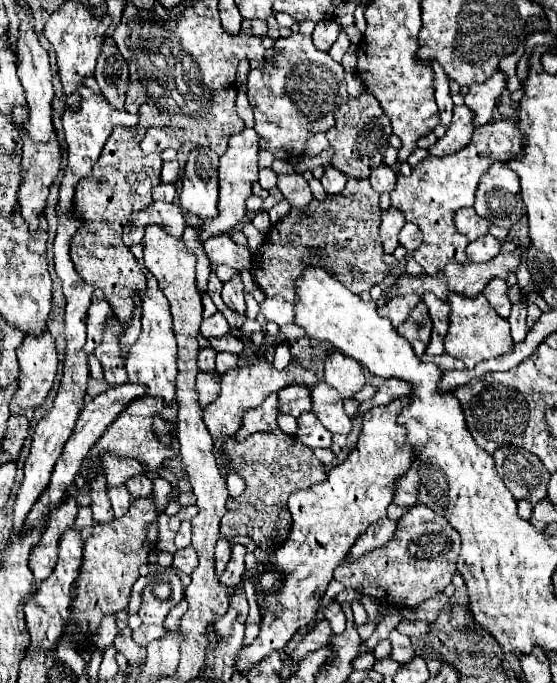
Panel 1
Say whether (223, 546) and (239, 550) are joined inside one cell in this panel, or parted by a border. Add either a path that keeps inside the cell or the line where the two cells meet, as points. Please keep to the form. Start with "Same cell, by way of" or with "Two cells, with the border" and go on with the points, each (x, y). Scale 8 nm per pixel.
Two cells, with the border (219, 578), (223, 574), (223, 571), (225, 571), (225, 569), (227, 568), (227, 565), (229, 564), (232, 555), (232, 545)

